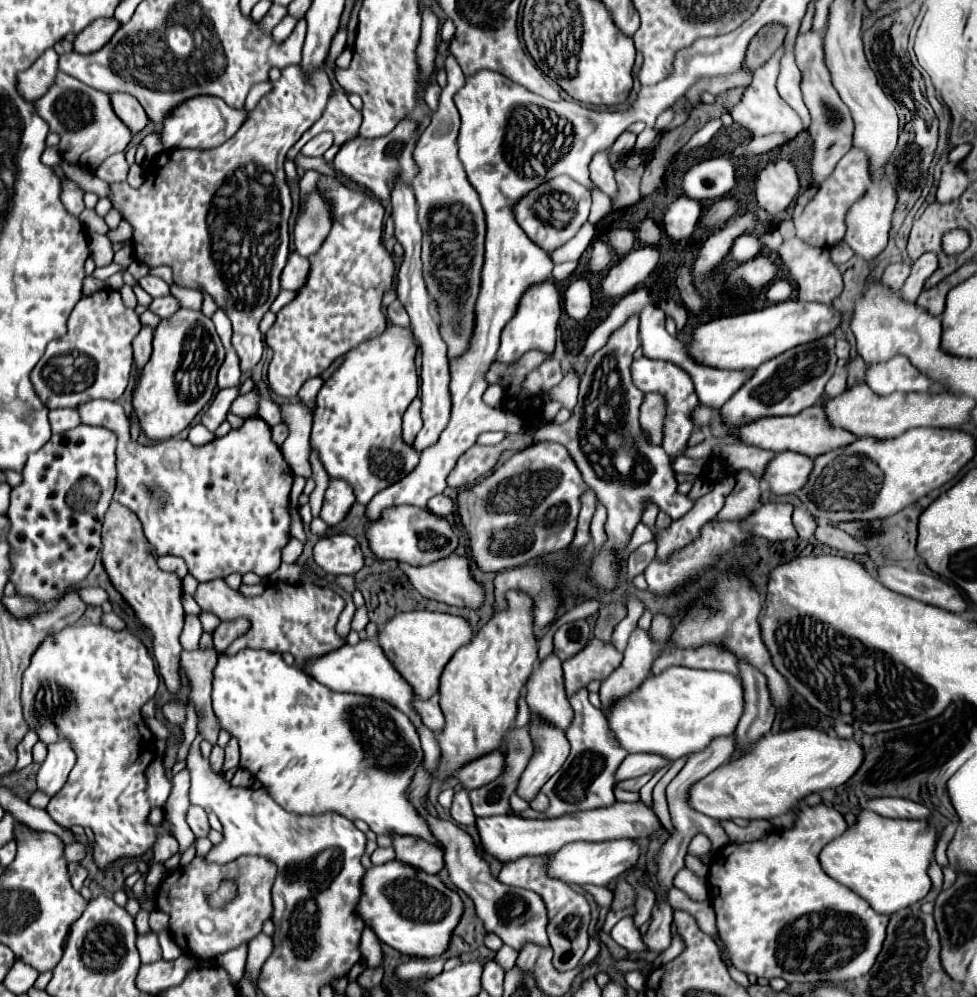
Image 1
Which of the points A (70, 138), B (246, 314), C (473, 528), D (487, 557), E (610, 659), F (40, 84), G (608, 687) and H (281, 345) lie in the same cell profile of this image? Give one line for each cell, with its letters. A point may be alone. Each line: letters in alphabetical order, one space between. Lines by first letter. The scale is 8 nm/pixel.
A
B
C D
E
F
G
H

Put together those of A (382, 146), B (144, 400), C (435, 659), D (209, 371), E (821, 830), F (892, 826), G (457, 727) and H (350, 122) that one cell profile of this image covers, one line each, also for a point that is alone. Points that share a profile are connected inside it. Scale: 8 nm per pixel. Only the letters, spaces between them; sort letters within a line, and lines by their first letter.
A
B D
C
E
F
G
H

